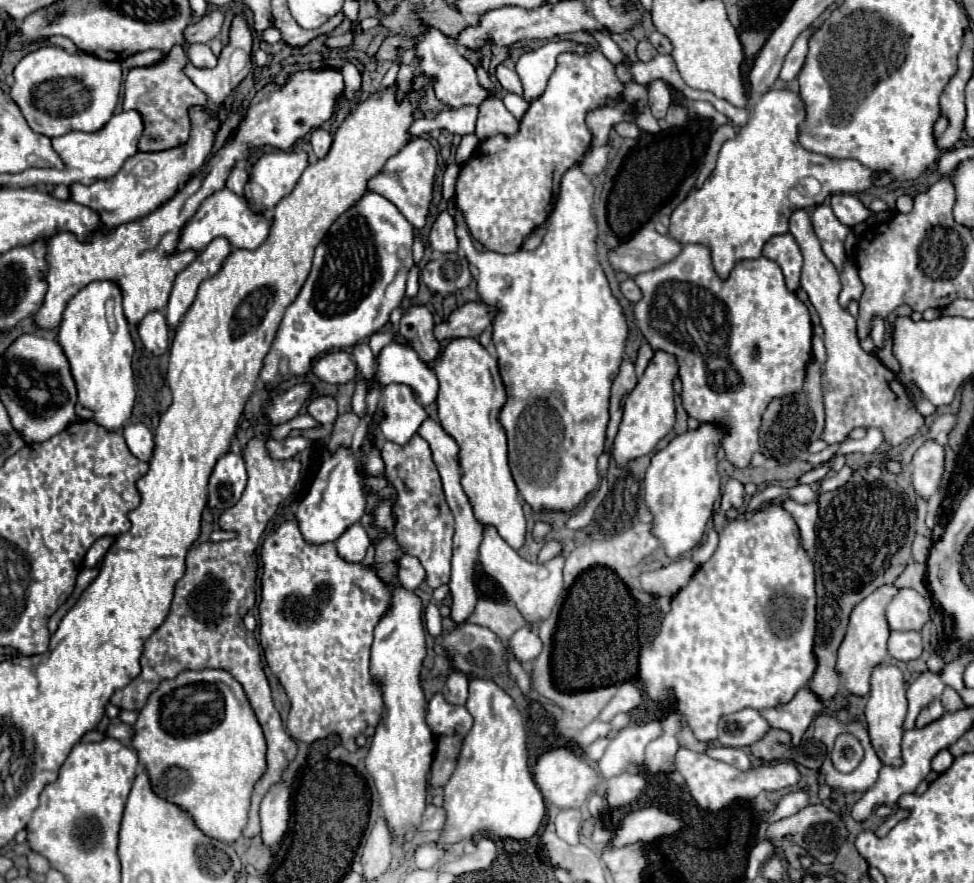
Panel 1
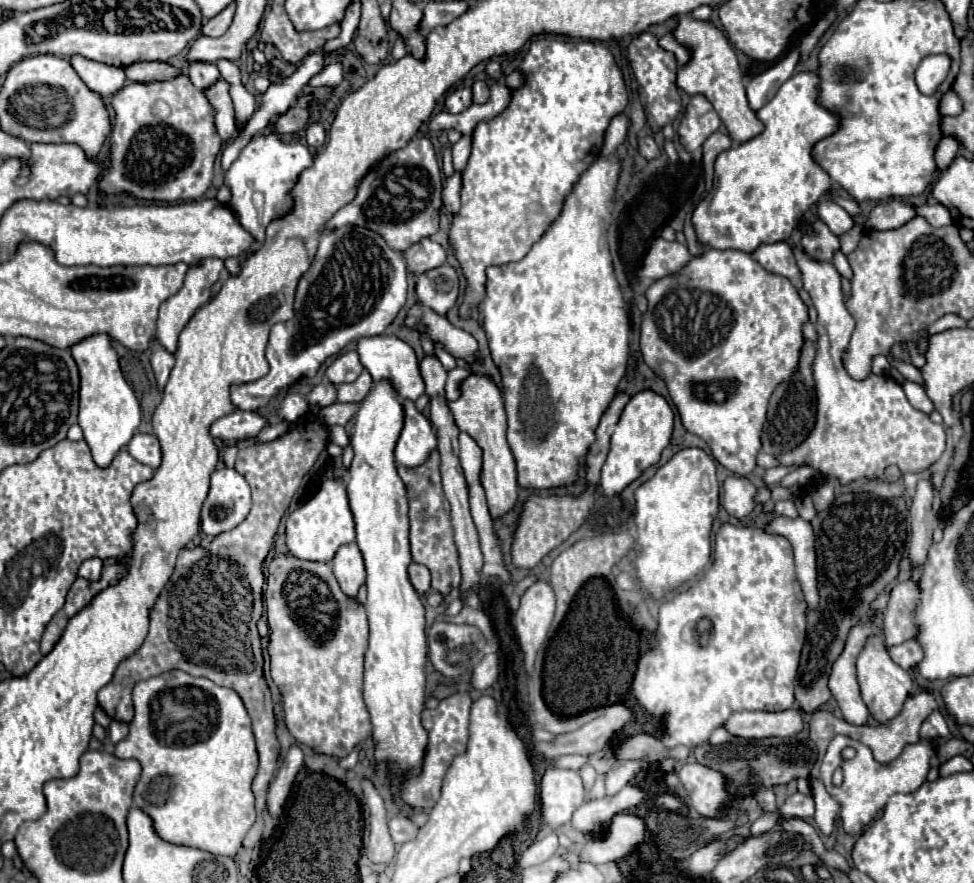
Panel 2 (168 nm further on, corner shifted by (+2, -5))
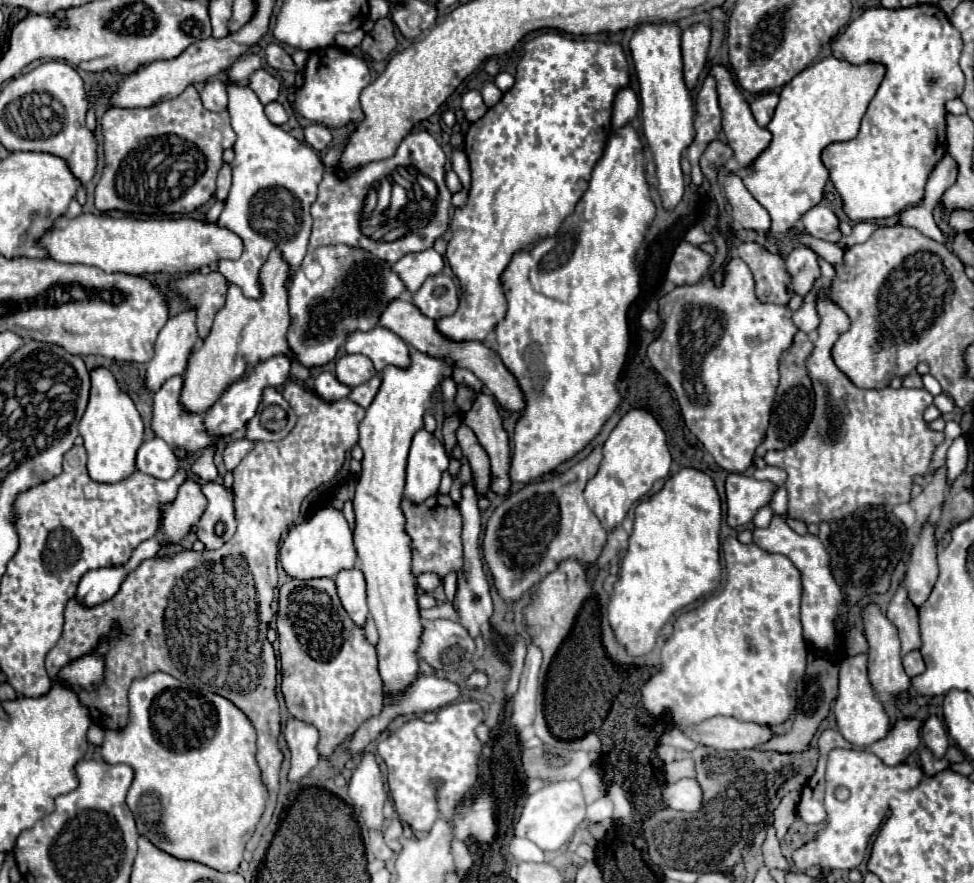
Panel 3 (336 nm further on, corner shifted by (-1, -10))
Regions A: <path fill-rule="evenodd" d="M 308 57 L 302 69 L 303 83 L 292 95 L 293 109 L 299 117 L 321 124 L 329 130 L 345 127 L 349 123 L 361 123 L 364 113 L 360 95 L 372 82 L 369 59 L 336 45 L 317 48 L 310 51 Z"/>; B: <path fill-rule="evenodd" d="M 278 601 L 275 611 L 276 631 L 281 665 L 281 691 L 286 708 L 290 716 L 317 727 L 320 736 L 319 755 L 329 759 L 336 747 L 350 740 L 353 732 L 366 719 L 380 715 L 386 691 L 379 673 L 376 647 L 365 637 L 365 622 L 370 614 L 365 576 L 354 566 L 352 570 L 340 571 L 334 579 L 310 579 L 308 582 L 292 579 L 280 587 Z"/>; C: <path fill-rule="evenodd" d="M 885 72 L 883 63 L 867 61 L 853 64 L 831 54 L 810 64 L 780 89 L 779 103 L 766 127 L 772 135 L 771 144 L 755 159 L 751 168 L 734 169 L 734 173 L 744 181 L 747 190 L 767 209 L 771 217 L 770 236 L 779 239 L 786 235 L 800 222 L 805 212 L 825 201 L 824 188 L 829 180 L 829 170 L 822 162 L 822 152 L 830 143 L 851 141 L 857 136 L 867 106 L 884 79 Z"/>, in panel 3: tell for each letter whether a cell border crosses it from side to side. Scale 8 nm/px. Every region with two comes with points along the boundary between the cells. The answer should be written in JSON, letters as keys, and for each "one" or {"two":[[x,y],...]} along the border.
{"A":"one","B":{"two":[[334,579],[337,596],[341,605],[348,614],[348,617],[363,629]]},"C":"one"}

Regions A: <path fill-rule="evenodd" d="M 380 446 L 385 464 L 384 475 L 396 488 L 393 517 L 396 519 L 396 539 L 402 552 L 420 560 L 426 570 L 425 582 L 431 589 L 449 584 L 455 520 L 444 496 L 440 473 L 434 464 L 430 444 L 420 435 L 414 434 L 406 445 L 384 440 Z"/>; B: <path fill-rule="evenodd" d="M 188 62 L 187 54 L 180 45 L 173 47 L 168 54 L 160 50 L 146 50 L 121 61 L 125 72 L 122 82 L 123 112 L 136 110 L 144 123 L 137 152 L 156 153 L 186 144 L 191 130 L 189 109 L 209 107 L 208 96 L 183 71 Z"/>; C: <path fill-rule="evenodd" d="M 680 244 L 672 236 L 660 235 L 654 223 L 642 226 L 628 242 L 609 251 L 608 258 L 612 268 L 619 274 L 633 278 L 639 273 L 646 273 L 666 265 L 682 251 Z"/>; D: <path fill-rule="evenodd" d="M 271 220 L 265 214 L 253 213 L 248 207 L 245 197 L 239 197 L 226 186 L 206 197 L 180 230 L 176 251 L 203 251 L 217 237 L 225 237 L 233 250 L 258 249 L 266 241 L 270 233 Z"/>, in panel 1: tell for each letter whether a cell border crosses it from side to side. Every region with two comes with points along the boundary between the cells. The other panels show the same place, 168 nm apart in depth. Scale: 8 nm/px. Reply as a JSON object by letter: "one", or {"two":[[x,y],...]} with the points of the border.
{"A":"one","B":{"two":[[166,54],[156,64],[132,67],[124,71]]},"C":"one","D":"one"}

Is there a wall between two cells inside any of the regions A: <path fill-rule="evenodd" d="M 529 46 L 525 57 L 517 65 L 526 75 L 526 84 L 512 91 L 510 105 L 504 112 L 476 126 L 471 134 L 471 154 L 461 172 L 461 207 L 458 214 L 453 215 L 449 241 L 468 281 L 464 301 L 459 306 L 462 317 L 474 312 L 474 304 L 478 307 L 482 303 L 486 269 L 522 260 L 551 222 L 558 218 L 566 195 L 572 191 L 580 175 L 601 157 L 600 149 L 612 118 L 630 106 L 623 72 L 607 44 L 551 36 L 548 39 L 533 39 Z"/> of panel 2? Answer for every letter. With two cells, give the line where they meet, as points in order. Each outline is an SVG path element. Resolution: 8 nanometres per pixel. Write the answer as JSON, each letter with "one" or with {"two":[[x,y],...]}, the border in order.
{"A":"one"}

